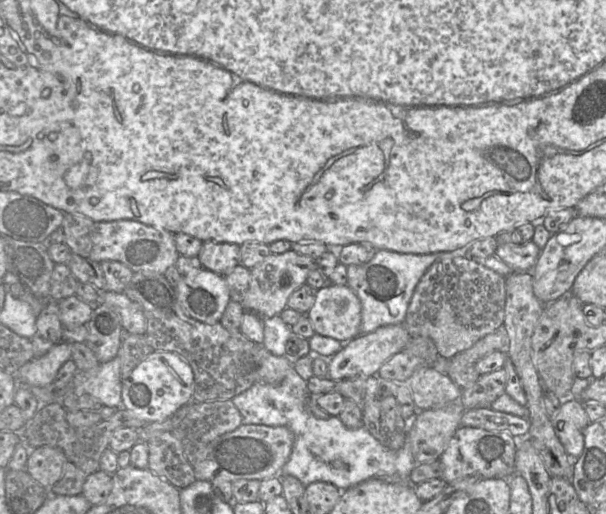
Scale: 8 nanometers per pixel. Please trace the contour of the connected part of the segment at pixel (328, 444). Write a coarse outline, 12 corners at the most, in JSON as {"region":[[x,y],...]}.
{"region":[[292,367],[231,399],[243,424],[285,426],[278,476],[344,491],[374,476],[409,476],[407,439],[381,445],[364,427],[307,410]]}

